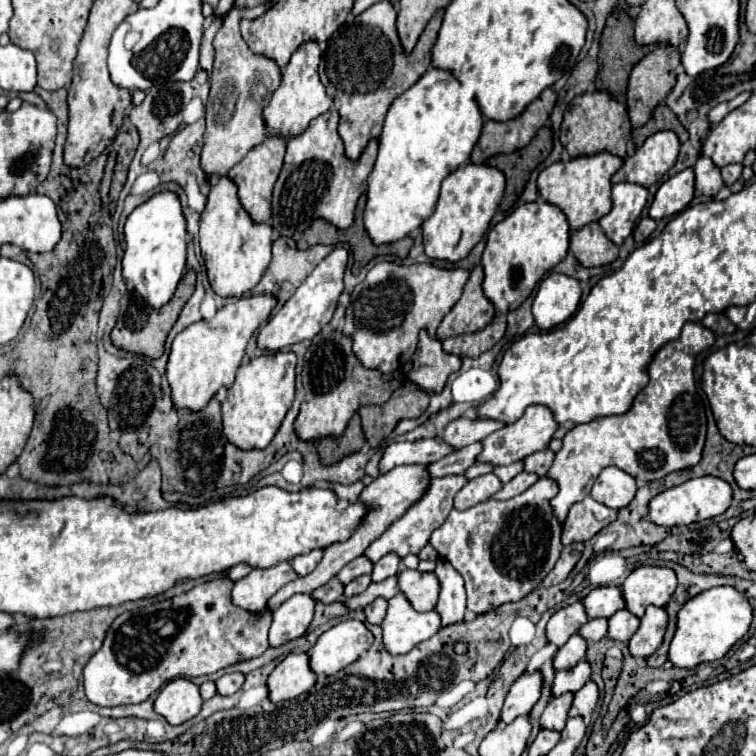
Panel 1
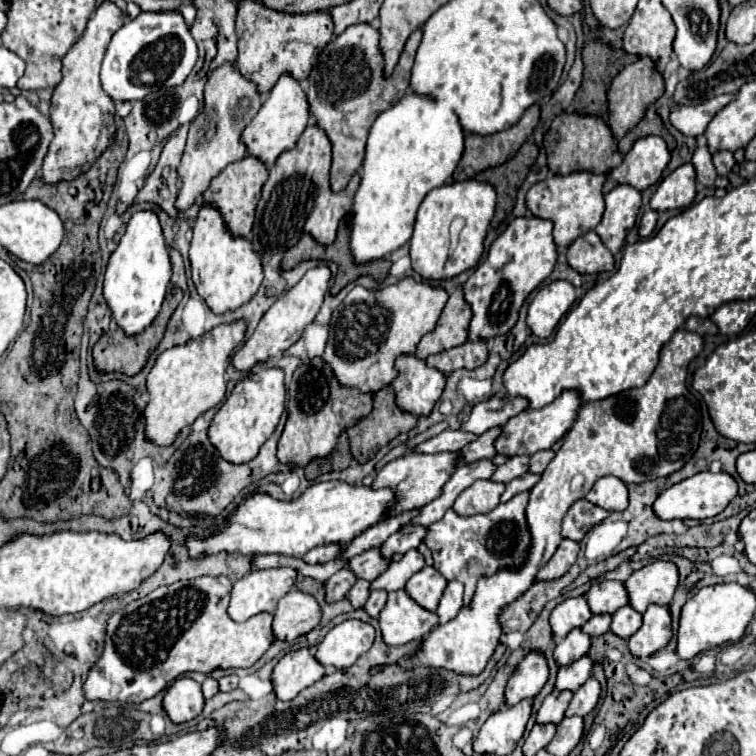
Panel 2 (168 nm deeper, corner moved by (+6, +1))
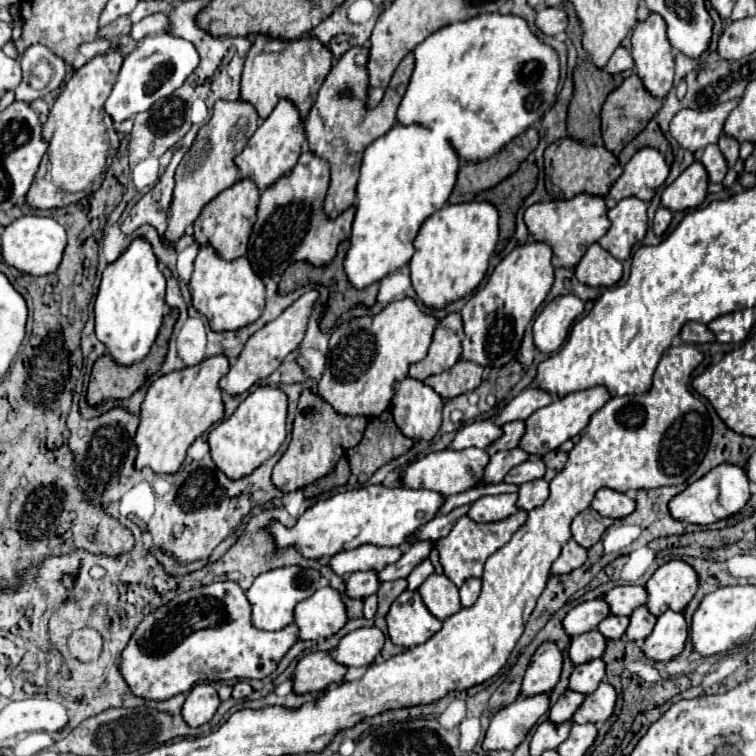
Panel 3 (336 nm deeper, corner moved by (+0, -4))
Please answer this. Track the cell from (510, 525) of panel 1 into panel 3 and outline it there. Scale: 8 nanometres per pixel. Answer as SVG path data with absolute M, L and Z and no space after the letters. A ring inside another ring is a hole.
M518 511L518 513L514 513L502 521L496 521L496 523L476 523L468 515L460 517L456 521L456 525L452 527L452 531L446 537L438 539L438 543L436 543L436 549L440 553L440 563L444 567L444 575L456 587L462 587L462 583L470 577L482 577L486 559L510 541L510 537L524 525L526 515L528 515L526 511Z

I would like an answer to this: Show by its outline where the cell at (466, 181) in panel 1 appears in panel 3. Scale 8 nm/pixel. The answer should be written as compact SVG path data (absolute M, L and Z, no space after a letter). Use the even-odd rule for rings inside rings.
M490 203L446 205L426 219L410 261L410 279L416 295L426 307L444 309L446 305L470 295L484 279L490 255L498 241L498 211Z

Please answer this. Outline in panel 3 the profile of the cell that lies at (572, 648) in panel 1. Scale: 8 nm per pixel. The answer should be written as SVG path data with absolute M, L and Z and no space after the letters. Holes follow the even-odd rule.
M594 629L594 631L588 631L588 633L572 637L570 659L572 659L574 665L588 663L592 659L602 657L604 649L606 649L606 637L598 629Z

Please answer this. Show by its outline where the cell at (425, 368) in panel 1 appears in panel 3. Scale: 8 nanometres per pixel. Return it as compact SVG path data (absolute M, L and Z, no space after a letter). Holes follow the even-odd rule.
M402 379L394 387L392 417L404 437L432 441L442 425L444 401L432 387L416 379Z

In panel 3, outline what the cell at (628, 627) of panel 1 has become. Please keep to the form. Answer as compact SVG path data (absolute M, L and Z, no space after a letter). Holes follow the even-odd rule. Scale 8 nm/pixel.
M642 605L630 615L630 625L628 625L626 637L636 643L642 643L652 633L654 625L656 625L656 617L646 609L646 605Z

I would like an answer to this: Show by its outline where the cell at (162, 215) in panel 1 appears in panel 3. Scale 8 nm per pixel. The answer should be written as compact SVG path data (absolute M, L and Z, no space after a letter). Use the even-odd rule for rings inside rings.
M140 237L132 241L118 261L104 269L94 301L94 333L106 345L106 351L116 365L128 367L148 355L162 325L166 307L164 291L166 281L158 269L152 247Z

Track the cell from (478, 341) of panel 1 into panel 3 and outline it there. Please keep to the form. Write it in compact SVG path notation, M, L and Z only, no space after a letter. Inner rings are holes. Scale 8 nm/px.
M458 361L452 369L432 375L424 381L424 385L432 387L442 399L454 399L462 393L474 391L482 383L482 367L476 367L476 363L470 361Z

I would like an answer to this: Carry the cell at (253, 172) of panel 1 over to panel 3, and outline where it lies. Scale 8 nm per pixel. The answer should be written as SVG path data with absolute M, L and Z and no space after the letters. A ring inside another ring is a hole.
M236 181L230 189L222 191L216 199L212 199L200 217L194 221L194 241L198 245L210 245L214 247L216 255L222 257L224 261L234 261L242 255L246 255L246 243L248 235L252 233L252 223L256 221L256 207L258 207L260 191L258 187L250 181Z

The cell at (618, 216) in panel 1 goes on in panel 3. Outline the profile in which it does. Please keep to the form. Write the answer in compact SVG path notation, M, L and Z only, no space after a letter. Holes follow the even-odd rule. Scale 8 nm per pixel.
M628 197L616 203L610 213L610 233L606 233L598 243L602 249L606 249L612 257L618 261L624 261L630 257L632 247L640 243L648 229L648 217L646 217L646 203Z

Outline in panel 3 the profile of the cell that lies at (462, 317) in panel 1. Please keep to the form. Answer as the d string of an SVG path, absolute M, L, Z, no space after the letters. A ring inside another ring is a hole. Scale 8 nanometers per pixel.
M460 313L446 315L434 331L428 355L410 367L408 377L424 381L430 375L448 371L460 359L460 353L462 353L460 341L462 339L464 339L464 331L462 331Z

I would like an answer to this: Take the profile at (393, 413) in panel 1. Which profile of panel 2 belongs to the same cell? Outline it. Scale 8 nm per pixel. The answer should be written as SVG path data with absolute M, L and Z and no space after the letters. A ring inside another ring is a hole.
M384 386L374 394L374 410L370 416L358 420L346 432L350 436L350 450L358 462L374 458L380 446L388 444L400 432L414 428L418 418L396 404L394 390Z

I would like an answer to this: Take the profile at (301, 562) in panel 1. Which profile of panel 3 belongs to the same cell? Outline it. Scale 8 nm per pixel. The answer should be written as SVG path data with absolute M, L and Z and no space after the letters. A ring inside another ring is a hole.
M360 545L352 551L340 551L330 559L330 567L336 575L346 577L356 571L382 571L386 565L396 563L402 555L400 547L368 547Z

